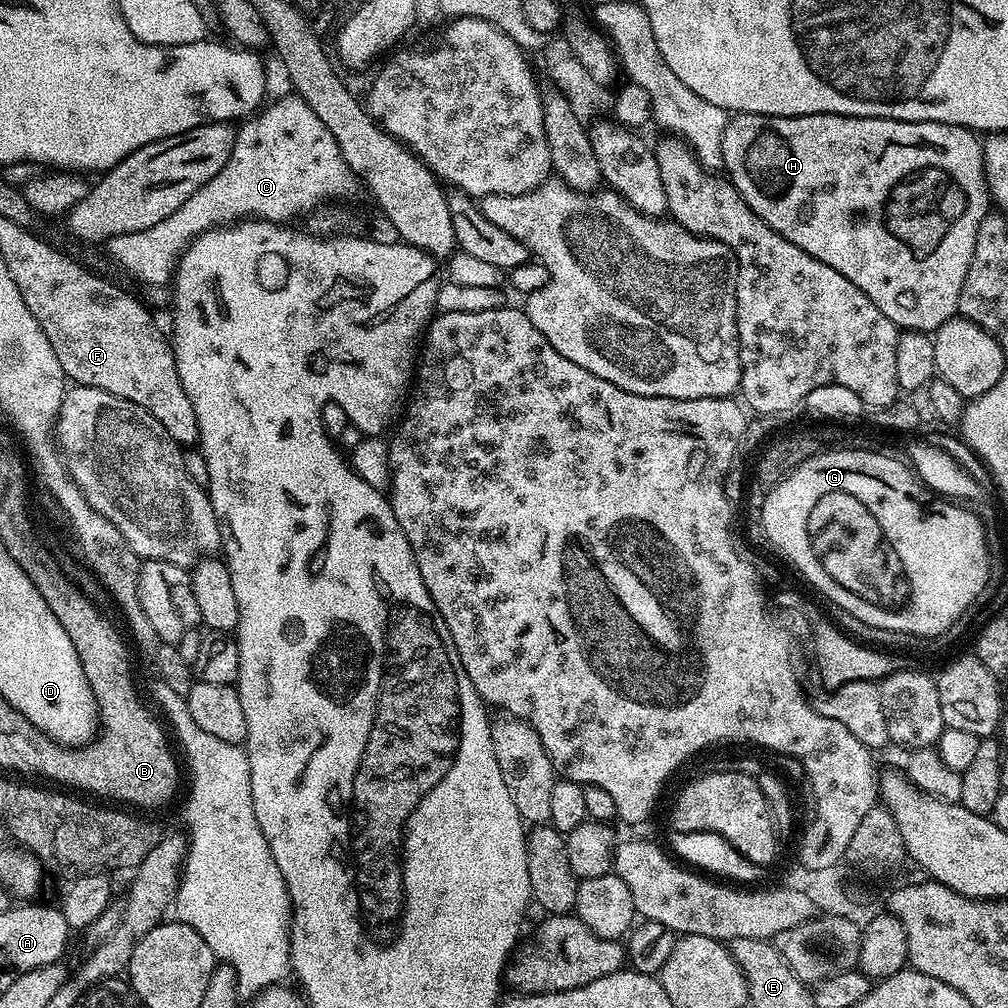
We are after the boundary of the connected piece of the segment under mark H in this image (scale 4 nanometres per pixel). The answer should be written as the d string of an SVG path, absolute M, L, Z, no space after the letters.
M738 112L729 119L726 126L722 139L722 158L724 159L722 168L727 179L731 180L732 185L738 190L738 194L742 194L742 198L750 206L750 210L754 210L754 214L758 214L758 218L762 218L762 222L766 222L775 232L782 234L782 238L794 242L794 246L798 246L798 250L806 250L806 254L818 258L818 262L826 262L826 266L834 266L834 270L838 270L838 274L850 278L850 282L854 282L854 286L858 286L858 290L862 290L862 294L866 294L866 298L870 298L870 302L874 302L874 306L878 306L878 310L882 310L882 314L886 314L886 318L890 318L890 322L894 322L897 328L910 332L932 334L935 333L936 329L941 328L946 321L957 315L958 294L962 294L962 282L966 282L966 270L970 270L970 258L974 254L974 242L978 234L978 226L984 215L990 210L988 180L984 177L984 146L981 137L972 129L953 124L943 124L942 122L906 122L905 120L887 120L873 116L835 116L833 112L806 114L805 116L763 116L762 114Z

